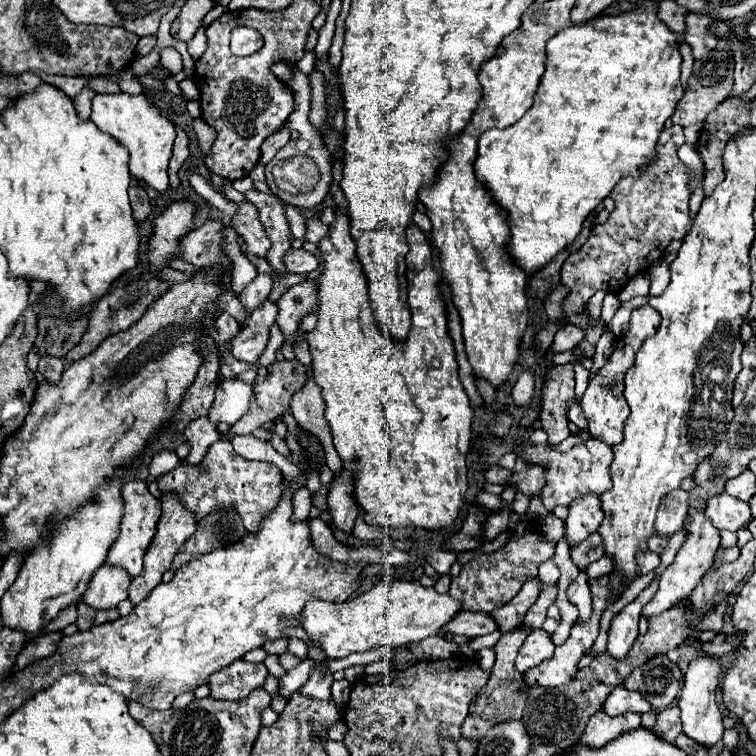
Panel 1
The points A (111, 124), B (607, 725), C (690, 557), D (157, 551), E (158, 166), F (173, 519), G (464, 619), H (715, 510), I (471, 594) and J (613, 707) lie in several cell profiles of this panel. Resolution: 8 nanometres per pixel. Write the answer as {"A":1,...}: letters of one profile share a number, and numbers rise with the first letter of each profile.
{"A":1,"B":2,"C":3,"D":4,"E":1,"F":4,"G":5,"H":6,"I":7,"J":8}

